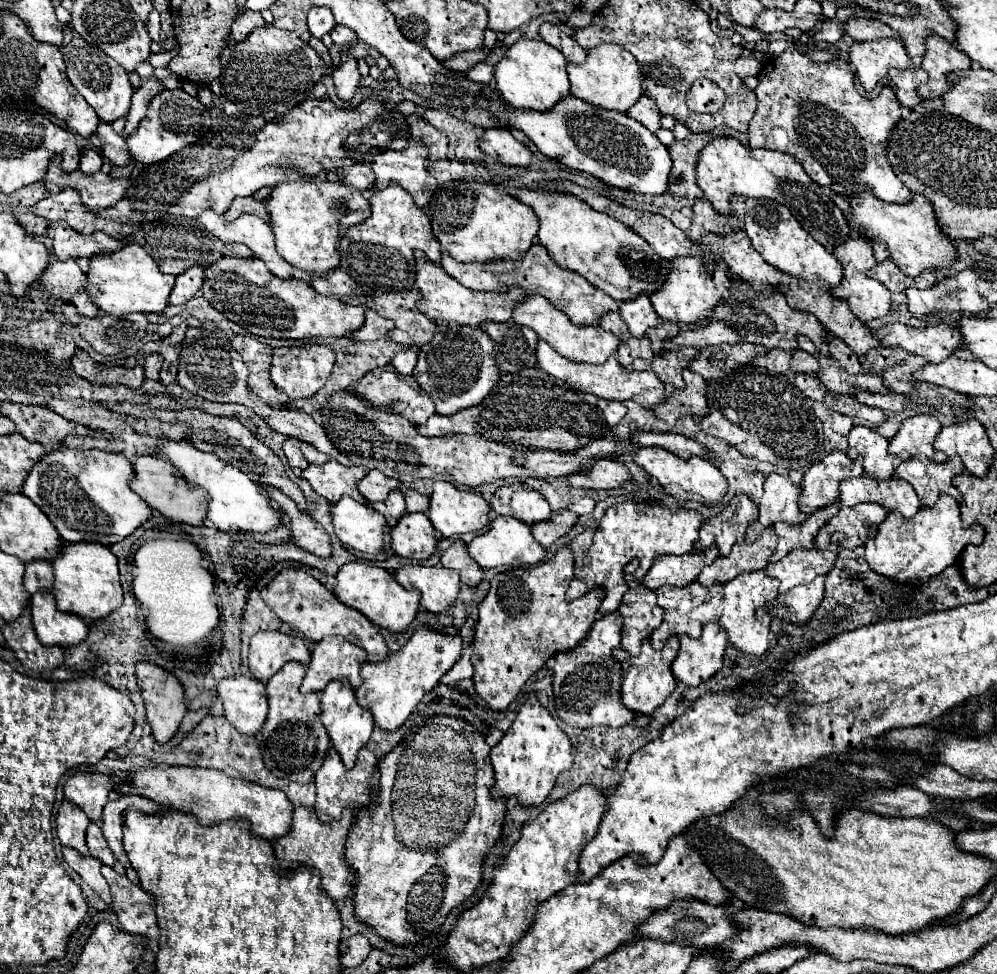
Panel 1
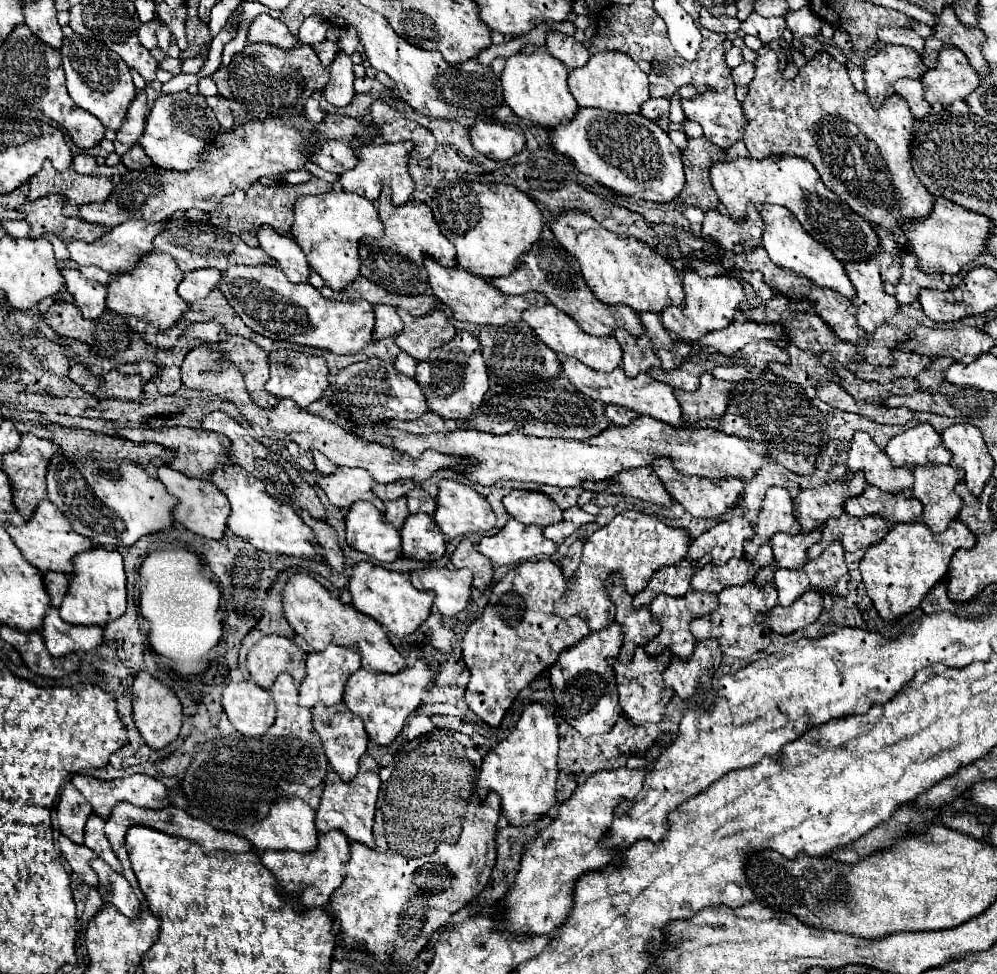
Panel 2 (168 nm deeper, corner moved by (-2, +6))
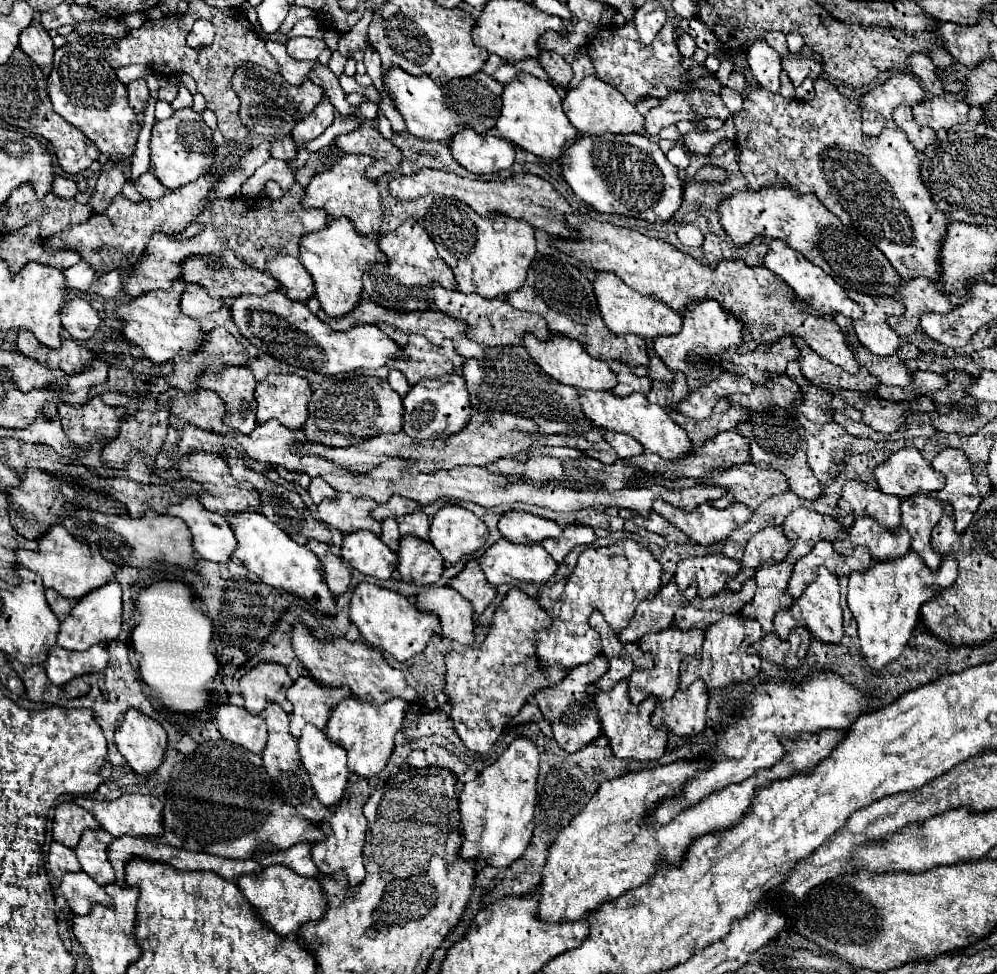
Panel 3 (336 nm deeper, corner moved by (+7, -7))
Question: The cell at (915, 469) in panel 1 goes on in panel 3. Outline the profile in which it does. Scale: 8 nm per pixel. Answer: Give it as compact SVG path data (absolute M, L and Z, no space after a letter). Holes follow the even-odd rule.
M913 495L901 501L901 527L911 535L911 549L921 555L929 569L941 565L941 555L931 549L931 531L943 517L945 505L931 495Z

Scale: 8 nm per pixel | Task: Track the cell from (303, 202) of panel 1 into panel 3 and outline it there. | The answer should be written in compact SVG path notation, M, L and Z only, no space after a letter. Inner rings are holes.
M345 217L331 219L325 229L305 235L301 239L301 263L311 273L315 281L315 295L321 303L321 309L329 317L341 317L353 311L357 303L361 301L363 293L363 281L361 275L365 273L365 267L369 263L387 263L385 253L379 249L377 239L359 235L353 227L353 223Z

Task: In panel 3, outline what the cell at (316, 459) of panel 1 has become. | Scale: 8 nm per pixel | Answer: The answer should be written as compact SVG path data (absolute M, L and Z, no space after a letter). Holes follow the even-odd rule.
M311 479L311 485L309 485L309 495L311 499L315 501L315 505L319 505L321 501L325 499L337 499L337 491L333 487L329 487L329 483L325 483L323 479Z

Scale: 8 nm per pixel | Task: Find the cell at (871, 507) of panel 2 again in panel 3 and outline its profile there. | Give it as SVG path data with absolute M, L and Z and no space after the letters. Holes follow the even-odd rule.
M857 517L849 537L835 541L833 549L841 555L851 555L853 547L867 547L873 561L891 561L905 555L911 547L908 531L901 527L899 533L889 533L883 527L877 527L873 519Z

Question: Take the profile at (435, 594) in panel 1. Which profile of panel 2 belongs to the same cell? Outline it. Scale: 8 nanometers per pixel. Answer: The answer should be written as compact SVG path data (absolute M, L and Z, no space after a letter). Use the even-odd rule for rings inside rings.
M422 568L410 572L410 582L418 590L434 590L434 606L442 616L454 616L462 612L470 600L472 572L448 570L448 568Z

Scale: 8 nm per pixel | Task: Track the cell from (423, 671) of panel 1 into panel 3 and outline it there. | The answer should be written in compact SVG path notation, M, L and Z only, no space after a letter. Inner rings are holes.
M349 697L347 701L339 703L325 727L325 735L333 743L341 743L341 747L347 751L347 767L351 773L357 773L365 779L375 777L383 771L387 765L391 753L393 753L393 739L397 731L403 727L405 709L409 705L403 699L391 699L383 705L371 705L365 701L359 701L355 697Z

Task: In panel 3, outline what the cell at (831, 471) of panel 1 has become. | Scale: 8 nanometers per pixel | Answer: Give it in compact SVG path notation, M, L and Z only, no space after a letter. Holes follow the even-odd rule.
M803 507L795 509L785 519L783 533L787 539L795 541L795 545L787 557L789 563L795 563L797 559L805 557L819 541L831 541L833 543L839 537L845 537L845 531L841 533L837 519L809 511L809 509L803 509Z

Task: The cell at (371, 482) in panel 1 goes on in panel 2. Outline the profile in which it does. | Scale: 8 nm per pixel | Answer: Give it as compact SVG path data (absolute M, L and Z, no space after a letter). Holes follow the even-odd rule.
M398 480L398 482L390 482L390 484L374 484L374 494L376 494L380 500L398 500L398 498L402 498L412 486L414 486L412 480Z

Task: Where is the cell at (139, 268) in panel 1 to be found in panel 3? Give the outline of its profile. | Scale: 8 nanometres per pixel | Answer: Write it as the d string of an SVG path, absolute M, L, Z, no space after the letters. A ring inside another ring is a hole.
M175 281L169 291L149 291L145 295L133 299L127 305L121 305L117 311L117 315L123 323L123 337L133 341L137 347L141 347L145 357L149 361L153 361L155 365L169 363L177 355L189 357L189 355L197 353L201 349L201 345L205 343L205 333L203 333L201 325L195 319L181 313L179 301L181 301L183 291L185 291L185 283Z

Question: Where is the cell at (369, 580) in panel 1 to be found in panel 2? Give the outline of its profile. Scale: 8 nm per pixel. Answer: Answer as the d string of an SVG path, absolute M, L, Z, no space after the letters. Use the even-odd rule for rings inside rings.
M358 562L352 566L352 576L348 580L348 592L352 594L352 606L362 614L380 622L388 632L404 638L420 628L420 624L430 616L434 594L430 590L416 590L406 574L386 570L372 562Z

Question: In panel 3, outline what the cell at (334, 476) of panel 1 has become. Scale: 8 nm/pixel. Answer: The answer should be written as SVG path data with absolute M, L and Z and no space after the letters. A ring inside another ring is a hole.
M339 493L335 501L323 501L317 507L319 519L341 533L371 531L381 535L381 523L371 517L371 511L377 507L373 499L357 499L349 493Z

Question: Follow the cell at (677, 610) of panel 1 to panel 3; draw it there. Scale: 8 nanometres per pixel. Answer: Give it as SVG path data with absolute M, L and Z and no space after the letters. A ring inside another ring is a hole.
M669 627L661 633L653 633L653 635L645 635L639 641L641 651L651 653L655 667L651 671L633 671L633 675L629 677L629 701L633 705L645 701L647 697L655 697L655 699L671 699L677 693L679 687L679 665L681 659L685 655L697 655L701 651L703 645L703 631L701 629L691 629L691 631L679 631L677 627Z

